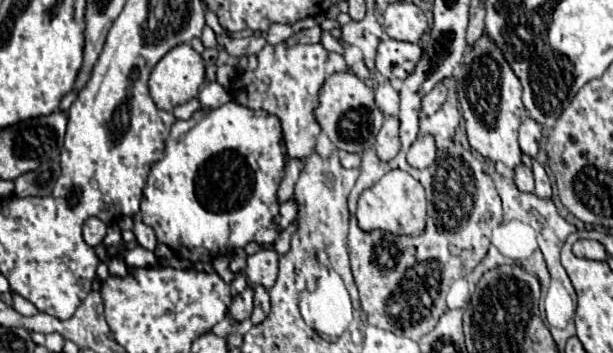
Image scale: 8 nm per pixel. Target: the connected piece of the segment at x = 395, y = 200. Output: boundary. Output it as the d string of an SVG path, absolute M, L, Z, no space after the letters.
M392 170L386 176L382 176L382 180L376 182L372 188L368 188L360 194L356 218L358 218L358 226L364 232L384 230L394 236L418 236L426 228L424 188L410 174L406 174L402 170Z

